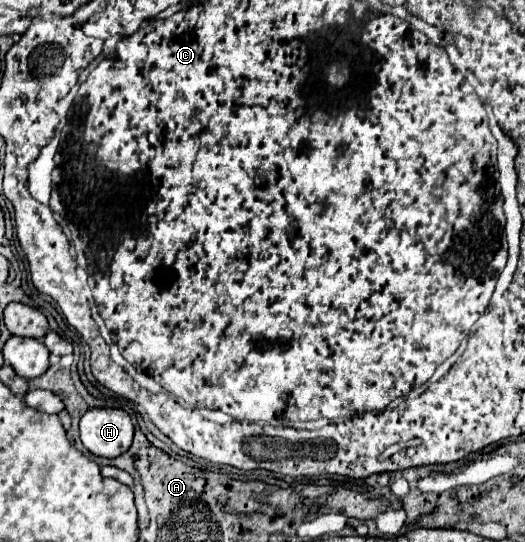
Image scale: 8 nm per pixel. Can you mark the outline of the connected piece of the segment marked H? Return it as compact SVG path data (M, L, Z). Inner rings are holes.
M90 408L80 420L80 440L96 456L124 454L134 436L130 416L120 408Z

